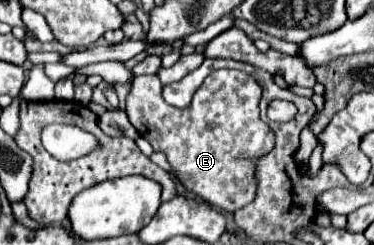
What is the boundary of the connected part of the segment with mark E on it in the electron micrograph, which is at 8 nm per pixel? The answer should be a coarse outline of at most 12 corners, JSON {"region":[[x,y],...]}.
{"region":[[212,71],[188,111],[157,74],[126,115],[190,193],[238,211],[274,133],[260,85]]}

